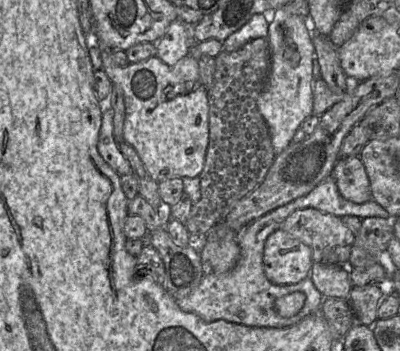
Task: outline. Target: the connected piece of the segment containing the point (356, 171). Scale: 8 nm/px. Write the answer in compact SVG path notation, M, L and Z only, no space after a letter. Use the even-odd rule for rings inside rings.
M359 156L340 157L333 168L332 177L346 200L361 204L372 199L370 181Z

